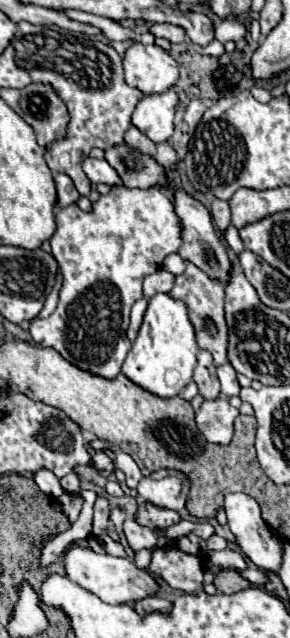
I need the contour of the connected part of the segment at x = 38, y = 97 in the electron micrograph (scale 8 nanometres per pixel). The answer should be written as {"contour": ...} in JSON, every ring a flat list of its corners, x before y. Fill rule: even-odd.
{"contour":[[32,82,18,90,20,116,34,128,38,144,50,148,52,142,62,140,68,132,70,116,64,100,52,84]]}

